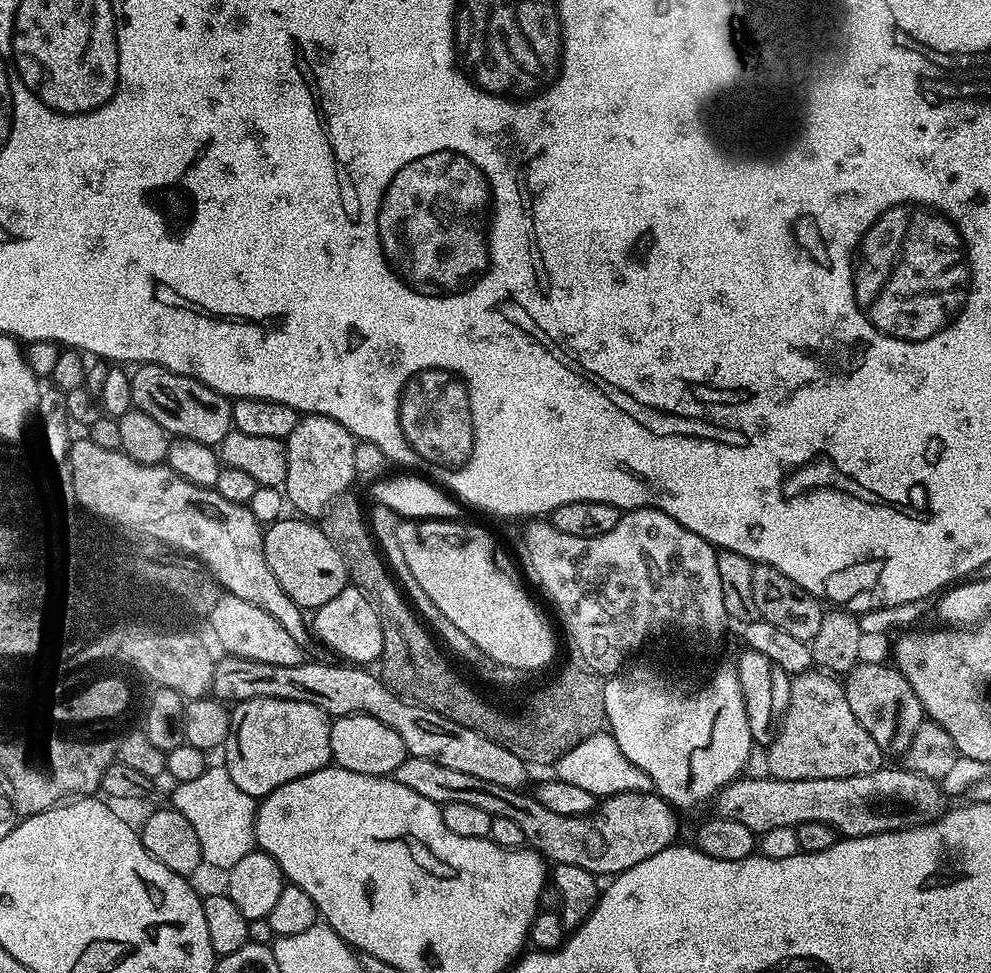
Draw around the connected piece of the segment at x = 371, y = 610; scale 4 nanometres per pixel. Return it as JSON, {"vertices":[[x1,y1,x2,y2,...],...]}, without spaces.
{"vertices":[[355,586,344,588,338,594,338,598,330,598,330,602,326,602,326,606,315,609,313,616,316,617,311,617,311,631,315,638,317,636,336,655,333,657,357,666,372,666,379,661,382,654,382,622,380,615,376,613,375,604,359,588]]}

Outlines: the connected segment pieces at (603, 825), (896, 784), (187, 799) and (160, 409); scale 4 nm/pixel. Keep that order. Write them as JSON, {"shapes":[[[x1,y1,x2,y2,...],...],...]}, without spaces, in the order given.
{"shapes":[[[405,755,394,778,402,786,414,790,414,794,422,794,422,798,430,798,430,802,435,804,443,806,450,802,466,802,469,806,486,810,486,814,492,817,510,818,518,822,525,841,545,861,553,865,582,866,582,870,600,878,630,870,638,866,638,862,646,862,646,858,654,858,654,854,673,847,678,840,677,809,657,796,655,791,609,796,587,816,563,816,554,814,554,810,546,810,535,795,528,793,527,796,527,791,482,782,482,778,474,778,474,774,449,770,447,766,438,766,438,762,430,762,430,758]],[[881,766,874,772,864,776,850,778,814,778,813,780,777,780,769,774,766,778,741,778,727,784,715,797,714,805,719,819,730,822,742,822,757,834,766,830,774,830,774,826,790,826,795,828,802,822,822,822,830,826,841,837,873,836,883,832,897,832,903,828,917,828,923,824,935,824,946,811,946,797,940,791,937,781,926,778,922,774,909,772,903,766,887,768]],[[205,767,198,778,177,783,170,804,183,814,190,826,194,826,194,834,198,834,202,846,204,864,227,870,254,851,258,804,254,797,234,786,234,778,230,778,227,767,219,767]],[[141,364,131,373,132,378,132,407,142,414,150,414,158,426,168,432,169,437,197,440,203,444,218,446,226,438,226,434,233,431,232,426,232,400,222,393,216,392,206,386,201,380,192,376,174,374,174,370,166,370,157,364]]]}

